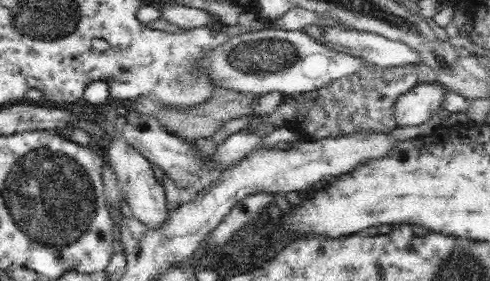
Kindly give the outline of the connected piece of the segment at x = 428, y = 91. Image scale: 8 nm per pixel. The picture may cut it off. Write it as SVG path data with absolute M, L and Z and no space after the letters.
M437 82L417 84L412 90L406 91L395 98L393 105L390 107L390 117L396 123L396 127L419 126L428 121L436 112L442 112L439 101L442 89L443 86Z

